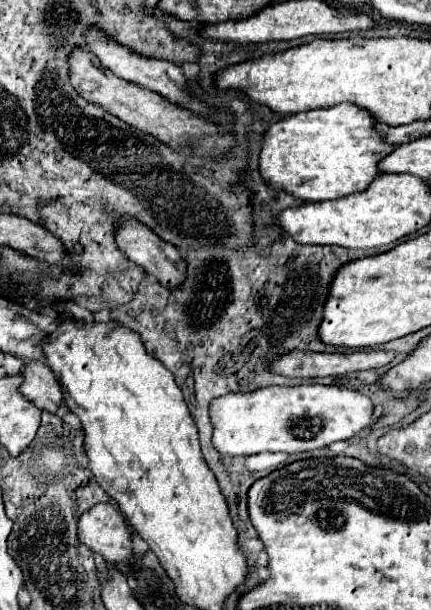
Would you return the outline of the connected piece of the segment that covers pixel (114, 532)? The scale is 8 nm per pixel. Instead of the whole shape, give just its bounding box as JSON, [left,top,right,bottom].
[78,502,132,562]

